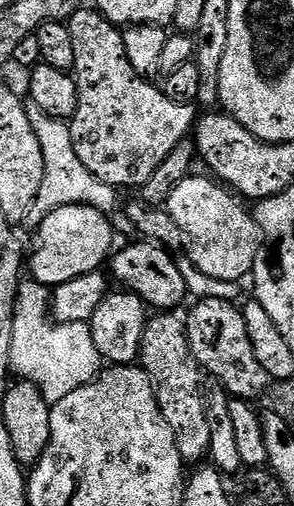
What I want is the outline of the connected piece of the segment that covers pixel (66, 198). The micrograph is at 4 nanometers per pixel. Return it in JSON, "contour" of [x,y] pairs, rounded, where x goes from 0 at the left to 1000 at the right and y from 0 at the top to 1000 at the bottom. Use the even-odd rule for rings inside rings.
{"contour":[[[102,196],[82,198],[82,215],[88,217],[88,233],[102,233],[102,249],[116,249],[116,267],[129,271],[129,289],[143,289],[143,320],[150,322],[143,375],[129,375],[129,391],[116,399],[116,407],[95,425],[92,441],[99,445],[133,447],[156,431],[156,423],[170,423],[184,415],[197,415],[228,403],[340,399],[327,395],[354,395],[367,385],[384,385],[388,375],[378,368],[333,352],[320,352],[320,344],[306,344],[306,336],[293,336],[293,328],[279,328],[279,318],[265,314],[265,304],[252,304],[252,281],[238,273],[235,239],[170,233],[170,225],[156,225],[156,217],[129,211],[129,202]]]}

